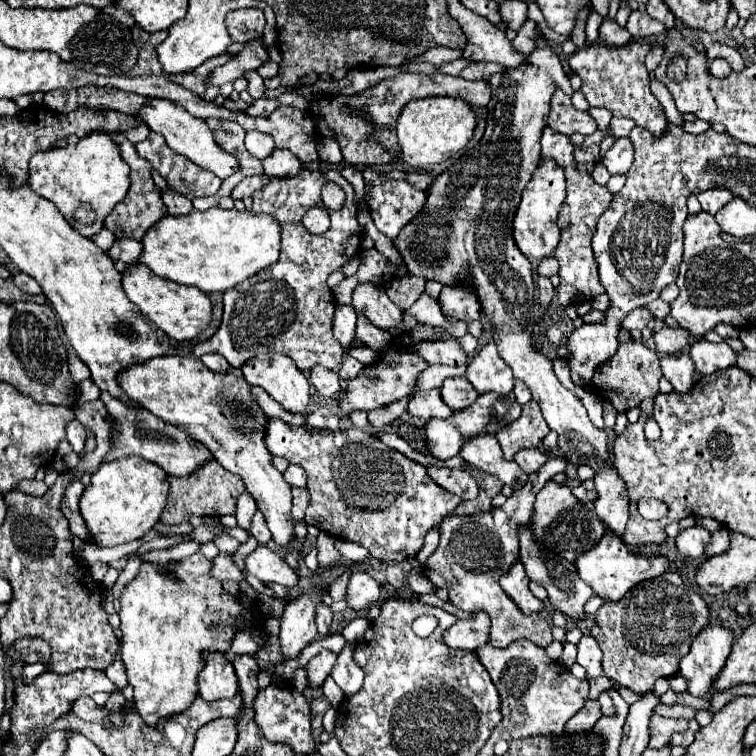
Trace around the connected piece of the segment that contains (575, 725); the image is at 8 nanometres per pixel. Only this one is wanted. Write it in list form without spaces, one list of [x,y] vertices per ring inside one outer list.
[[[587,699],[585,707],[573,715],[571,721],[567,721],[567,727],[565,727],[565,733],[573,735],[573,733],[583,733],[583,731],[591,731],[593,725],[599,721],[601,717],[601,709],[599,709],[599,703],[597,701],[591,701]]]

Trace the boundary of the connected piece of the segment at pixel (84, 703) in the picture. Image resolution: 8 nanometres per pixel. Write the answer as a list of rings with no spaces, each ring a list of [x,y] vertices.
[[[83,697],[83,699],[77,699],[77,701],[75,701],[73,713],[75,713],[75,715],[79,715],[81,719],[85,719],[85,721],[91,721],[91,723],[101,723],[101,721],[107,717],[105,709],[103,709],[103,707],[99,707],[99,705],[95,705],[95,703],[93,703],[93,701],[89,701],[87,697]]]

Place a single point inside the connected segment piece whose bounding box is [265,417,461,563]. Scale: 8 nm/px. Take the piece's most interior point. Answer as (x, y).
(361, 490)

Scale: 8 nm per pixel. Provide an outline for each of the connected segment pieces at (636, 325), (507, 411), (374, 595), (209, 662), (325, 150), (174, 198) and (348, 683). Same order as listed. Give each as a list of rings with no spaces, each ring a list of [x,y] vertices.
[[[643,307],[643,309],[635,309],[635,311],[631,311],[625,319],[623,319],[623,323],[621,323],[621,327],[623,329],[627,329],[627,331],[635,331],[635,329],[645,329],[647,327],[647,323],[649,323],[649,319],[651,319],[651,313]]]
[[[487,393],[487,395],[479,395],[479,399],[463,409],[463,411],[455,411],[449,419],[431,419],[427,423],[425,429],[425,437],[429,441],[429,453],[437,459],[449,459],[453,455],[459,455],[461,445],[467,437],[475,437],[475,435],[485,435],[485,433],[497,433],[499,429],[503,429],[507,423],[511,423],[513,419],[517,419],[521,415],[521,405],[515,401],[515,395],[495,395],[495,393]]]
[[[355,571],[349,577],[347,585],[347,607],[353,611],[365,611],[379,601],[381,585],[365,571]]]
[[[205,653],[205,669],[199,673],[199,695],[207,701],[213,703],[215,699],[225,699],[225,697],[235,697],[239,685],[237,685],[237,675],[233,671],[233,665],[225,659],[223,653]]]
[[[319,137],[319,157],[321,161],[327,161],[327,163],[339,163],[343,161],[343,155],[339,151],[339,145],[335,139],[325,139],[325,137]]]
[[[173,189],[163,191],[163,201],[169,209],[169,215],[189,215],[193,211],[191,201]]]
[[[347,643],[343,647],[343,651],[339,653],[339,659],[331,671],[331,677],[335,679],[335,683],[345,691],[345,695],[355,695],[361,685],[363,685],[363,671],[359,669],[357,663],[353,663],[353,643]]]

